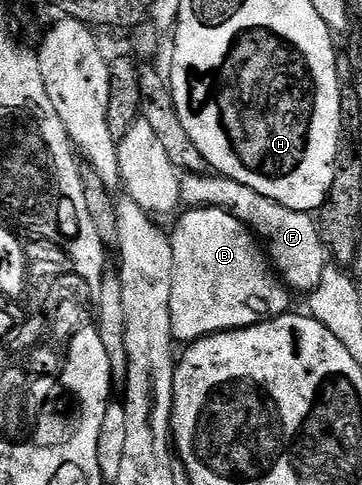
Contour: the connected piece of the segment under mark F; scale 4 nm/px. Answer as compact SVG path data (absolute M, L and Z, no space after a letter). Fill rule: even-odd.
M191 172L181 176L181 204L189 208L221 208L224 212L229 212L235 218L239 218L239 222L248 226L263 245L278 277L294 293L297 291L308 294L315 286L319 286L319 278L327 266L327 249L321 243L317 233L317 221L310 213L291 210L287 206L259 194L259 190L251 190L251 186L243 186L243 182L235 182L226 176L206 174L205 172Z

